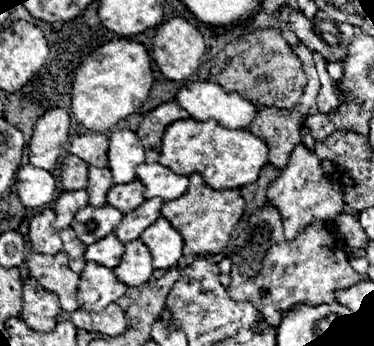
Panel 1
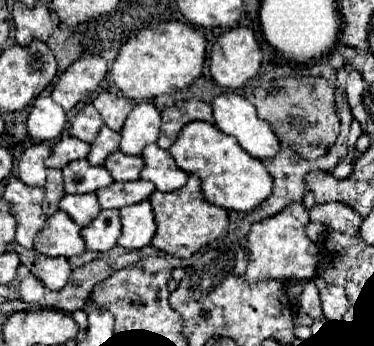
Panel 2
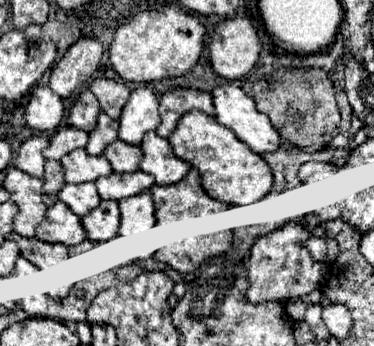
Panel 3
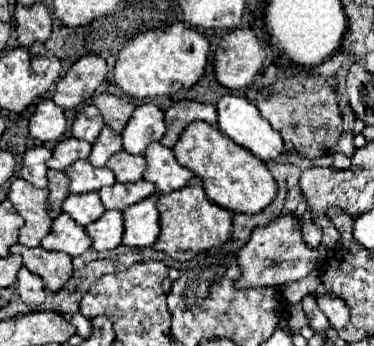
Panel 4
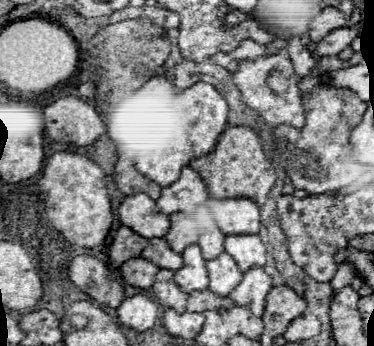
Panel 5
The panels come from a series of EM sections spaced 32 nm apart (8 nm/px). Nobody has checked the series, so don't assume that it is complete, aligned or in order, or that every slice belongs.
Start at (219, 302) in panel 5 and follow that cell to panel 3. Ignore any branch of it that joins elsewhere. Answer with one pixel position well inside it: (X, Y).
(54, 170)

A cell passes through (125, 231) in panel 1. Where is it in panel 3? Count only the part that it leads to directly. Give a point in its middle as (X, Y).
(116, 187)

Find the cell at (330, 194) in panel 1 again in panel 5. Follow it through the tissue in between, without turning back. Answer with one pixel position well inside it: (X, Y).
(253, 77)

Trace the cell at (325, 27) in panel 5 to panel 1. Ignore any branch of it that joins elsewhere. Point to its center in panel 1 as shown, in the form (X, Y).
(373, 221)

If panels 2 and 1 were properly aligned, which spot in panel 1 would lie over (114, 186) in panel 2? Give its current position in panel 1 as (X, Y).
(127, 217)

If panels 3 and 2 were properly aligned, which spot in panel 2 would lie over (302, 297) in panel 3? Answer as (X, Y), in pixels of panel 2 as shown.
(298, 281)

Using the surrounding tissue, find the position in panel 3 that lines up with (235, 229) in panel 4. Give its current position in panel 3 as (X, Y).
(237, 239)

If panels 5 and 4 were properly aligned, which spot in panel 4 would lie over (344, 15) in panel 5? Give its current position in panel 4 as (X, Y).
(343, 332)

